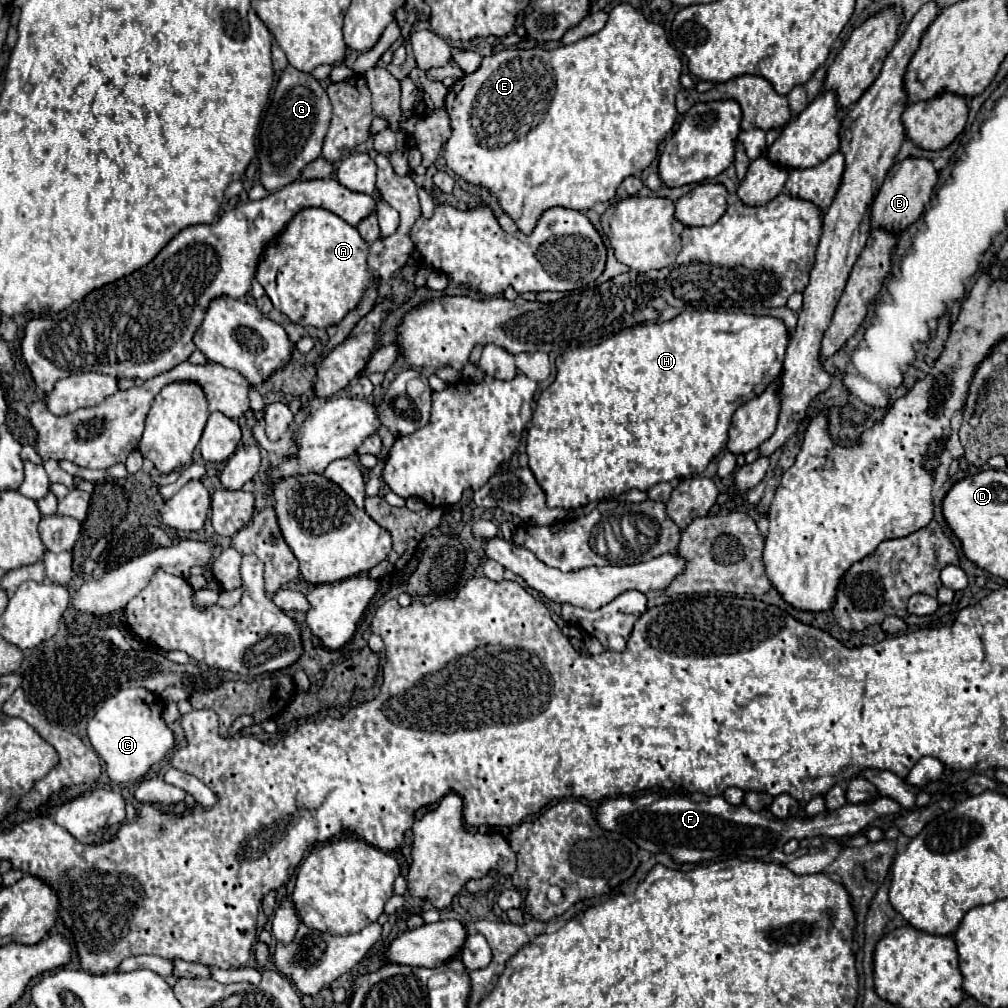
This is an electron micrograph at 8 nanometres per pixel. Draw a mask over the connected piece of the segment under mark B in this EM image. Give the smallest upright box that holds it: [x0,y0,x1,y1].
[871,157,937,231]

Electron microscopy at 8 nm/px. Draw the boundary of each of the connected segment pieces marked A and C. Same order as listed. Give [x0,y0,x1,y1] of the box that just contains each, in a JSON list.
[[255,207,371,329],[87,687,175,783]]

